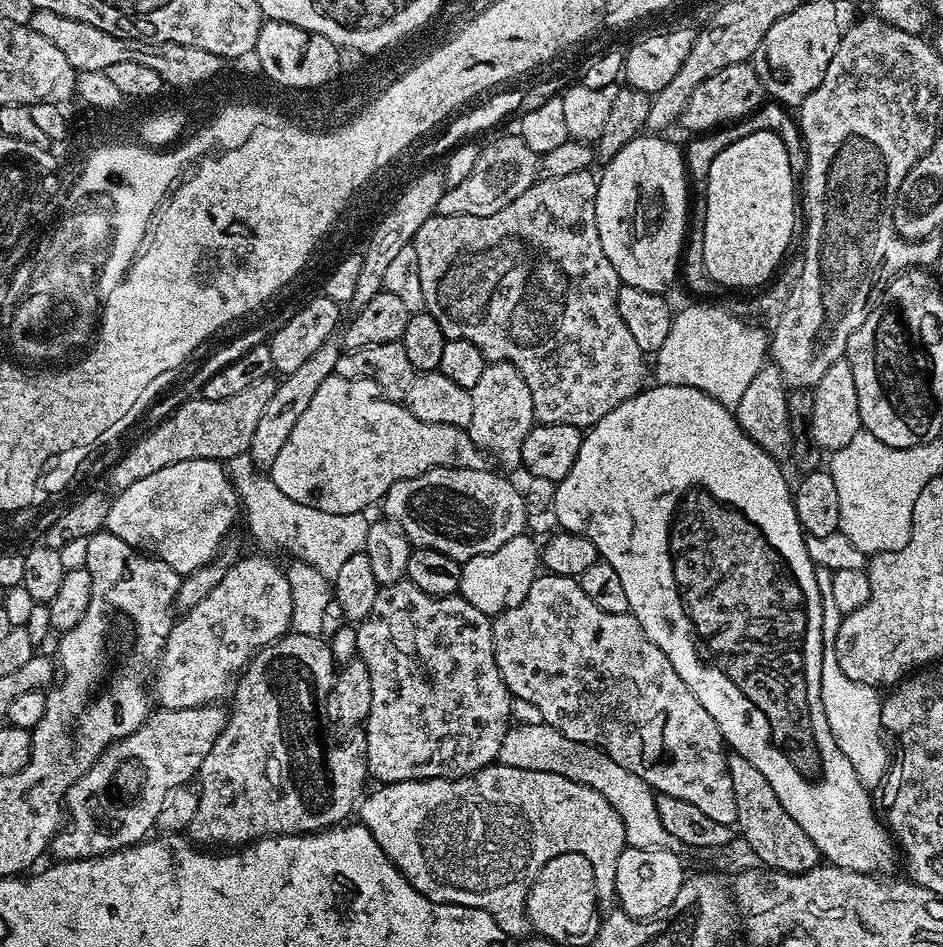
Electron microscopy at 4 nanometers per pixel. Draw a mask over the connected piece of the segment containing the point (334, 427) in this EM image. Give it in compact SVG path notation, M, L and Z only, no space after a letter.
M333 374L318 386L318 394L314 394L310 406L306 406L302 418L298 418L298 426L290 430L286 446L282 446L278 458L274 458L270 477L282 493L295 502L331 514L354 514L368 510L375 500L376 503L383 501L394 482L414 478L435 468L489 470L490 456L474 442L474 438L470 438L467 428L446 426L442 422L422 422L422 418L414 418L403 403L387 400L373 380L351 380Z

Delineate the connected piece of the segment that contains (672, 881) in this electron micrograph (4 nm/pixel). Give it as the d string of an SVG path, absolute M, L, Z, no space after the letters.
M664 846L625 847L615 868L615 882L612 887L618 896L621 911L637 920L649 920L659 916L674 902L686 879L686 871L684 872L679 856L672 850Z

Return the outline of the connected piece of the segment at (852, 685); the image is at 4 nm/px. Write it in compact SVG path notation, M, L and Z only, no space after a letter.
M825 603L822 610L822 706L826 710L826 722L830 722L830 734L834 734L838 750L846 756L850 766L854 766L854 774L858 774L861 784L869 790L876 790L883 785L890 763L890 748L880 727L882 696L870 685L846 678L842 670L840 656L836 652L836 639L844 617L836 605Z

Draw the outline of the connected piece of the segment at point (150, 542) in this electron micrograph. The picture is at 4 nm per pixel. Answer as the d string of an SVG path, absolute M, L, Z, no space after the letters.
M187 460L162 466L155 474L126 486L126 490L115 493L108 506L107 531L113 532L122 542L156 559L166 562L174 571L187 574L198 570L203 564L216 559L232 523L238 514L237 492L229 479L225 465L218 460Z

